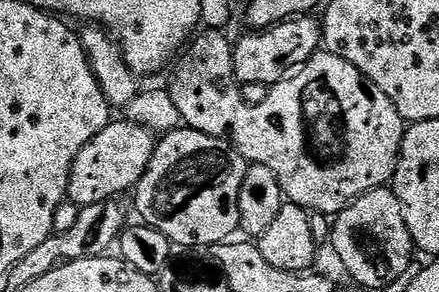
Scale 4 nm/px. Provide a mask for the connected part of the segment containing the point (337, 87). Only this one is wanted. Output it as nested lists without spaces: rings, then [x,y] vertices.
[[[205,28],[203,32],[204,33],[197,32],[195,36],[191,38],[187,48],[179,54],[178,60],[175,62],[175,65],[177,64],[176,70],[172,73],[172,82],[166,85],[166,92],[174,99],[174,107],[178,107],[180,120],[187,128],[193,129],[194,131],[202,131],[211,137],[230,139],[232,146],[244,156],[245,161],[253,165],[270,167],[270,171],[274,171],[274,175],[278,175],[278,183],[282,187],[285,198],[287,198],[291,204],[300,205],[303,209],[309,210],[313,214],[329,213],[329,215],[335,215],[340,213],[347,205],[352,204],[356,198],[361,197],[364,193],[385,188],[385,186],[391,182],[392,176],[396,173],[396,164],[400,162],[400,148],[404,142],[406,123],[398,115],[394,103],[390,103],[390,99],[386,99],[386,95],[382,95],[382,91],[378,91],[376,85],[371,85],[371,83],[360,74],[358,67],[346,63],[346,59],[342,59],[333,53],[327,51],[317,52],[316,56],[311,57],[301,68],[271,86],[266,95],[266,99],[262,99],[262,103],[248,105],[246,99],[242,99],[242,95],[240,94],[241,86],[232,74],[231,56],[226,55],[226,49],[224,53],[223,36],[225,34],[221,32],[221,30],[210,28]]]

